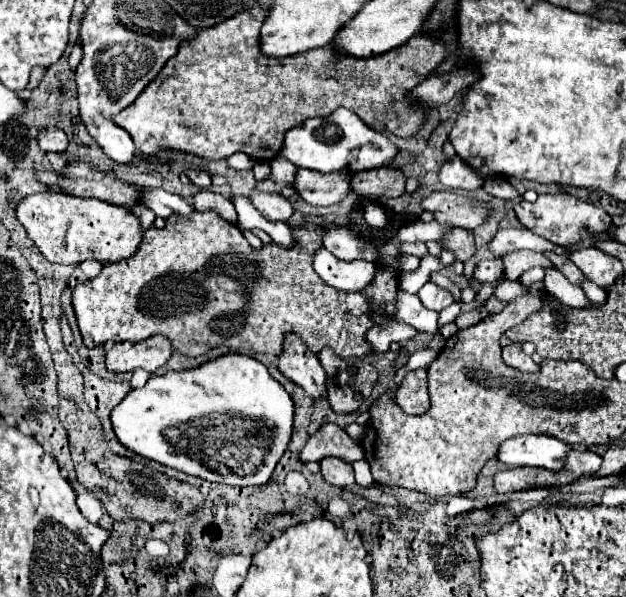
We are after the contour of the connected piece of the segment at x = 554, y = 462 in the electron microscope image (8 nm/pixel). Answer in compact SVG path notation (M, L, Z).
M521 435L503 443L499 449L499 461L507 465L563 471L569 453L575 449L579 447L573 447L553 435Z

